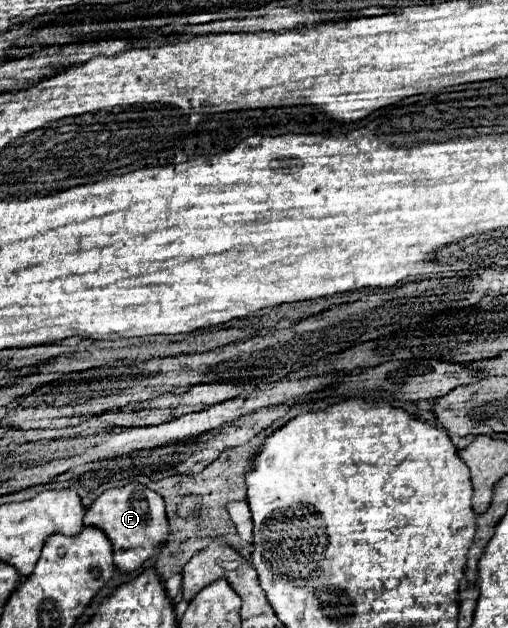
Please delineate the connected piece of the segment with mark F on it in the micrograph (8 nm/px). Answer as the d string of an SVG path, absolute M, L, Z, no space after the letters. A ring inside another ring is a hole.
M124 486L106 490L90 510L86 510L84 526L100 528L108 540L114 546L114 564L120 572L130 574L134 570L140 570L144 562L158 556L158 546L166 544L170 526L164 510L164 500L160 494L140 486Z

